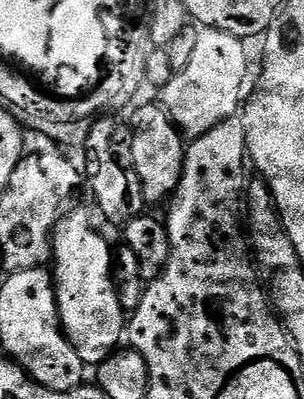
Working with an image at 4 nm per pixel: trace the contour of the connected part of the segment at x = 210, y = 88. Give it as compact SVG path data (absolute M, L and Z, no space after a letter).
M202 28L199 32L199 43L187 67L174 72L171 83L167 83L159 91L159 103L169 112L171 119L186 138L202 137L228 117L238 116L243 105L243 94L246 92L245 80L249 77L249 53L245 50L246 42L240 37L231 35L227 31Z

